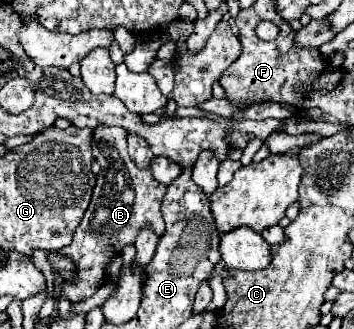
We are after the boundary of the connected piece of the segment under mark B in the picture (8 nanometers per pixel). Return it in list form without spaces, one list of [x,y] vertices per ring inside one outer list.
[[[99,125],[93,129],[95,143],[93,143],[93,155],[97,163],[101,165],[101,173],[97,175],[91,207],[87,207],[75,237],[69,247],[63,247],[59,253],[71,257],[77,265],[77,275],[69,283],[65,281],[61,287],[61,293],[53,291],[53,297],[59,295],[67,297],[69,301],[79,301],[91,297],[107,279],[107,267],[109,263],[123,255],[123,249],[135,243],[135,237],[143,227],[157,231],[157,235],[163,235],[165,221],[161,215],[161,199],[165,195],[163,183],[155,181],[151,175],[151,169],[137,169],[135,163],[127,155],[127,141],[125,141],[125,129],[121,127],[109,127]]]

